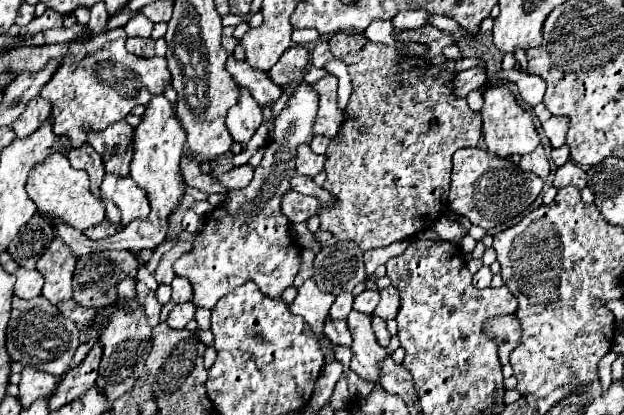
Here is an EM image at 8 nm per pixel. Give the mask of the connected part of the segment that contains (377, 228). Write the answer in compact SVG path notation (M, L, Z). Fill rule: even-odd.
M426 27L420 33L418 31L396 31L396 37L400 41L420 41L420 43L426 43L430 47L430 57L428 59L408 57L408 55L402 55L402 53L396 53L396 49L386 47L384 43L372 43L364 35L356 35L356 33L336 33L328 41L332 55L348 65L348 73L350 73L350 79L352 79L352 97L350 97L348 107L346 107L346 121L344 121L344 127L342 127L342 137L340 137L340 141L332 141L330 147L328 147L328 151L326 151L326 169L324 171L326 171L328 179L324 183L324 189L330 191L338 199L338 205L332 207L332 209L318 209L318 217L320 217L320 229L322 231L330 231L336 239L356 241L362 251L384 247L384 245L390 245L394 241L402 241L406 237L412 237L412 235L424 231L428 227L428 223L436 221L446 211L446 207L448 207L450 161L452 161L454 151L458 151L462 147L476 147L478 139L480 139L480 133L482 133L482 117L480 117L480 113L472 111L468 107L466 99L452 97L452 79L454 77L450 73L446 73L446 77L442 77L442 71L440 71L442 61L446 61L446 57L442 55L442 47L452 45L454 37L450 33L444 33L444 31L436 29L436 27Z

